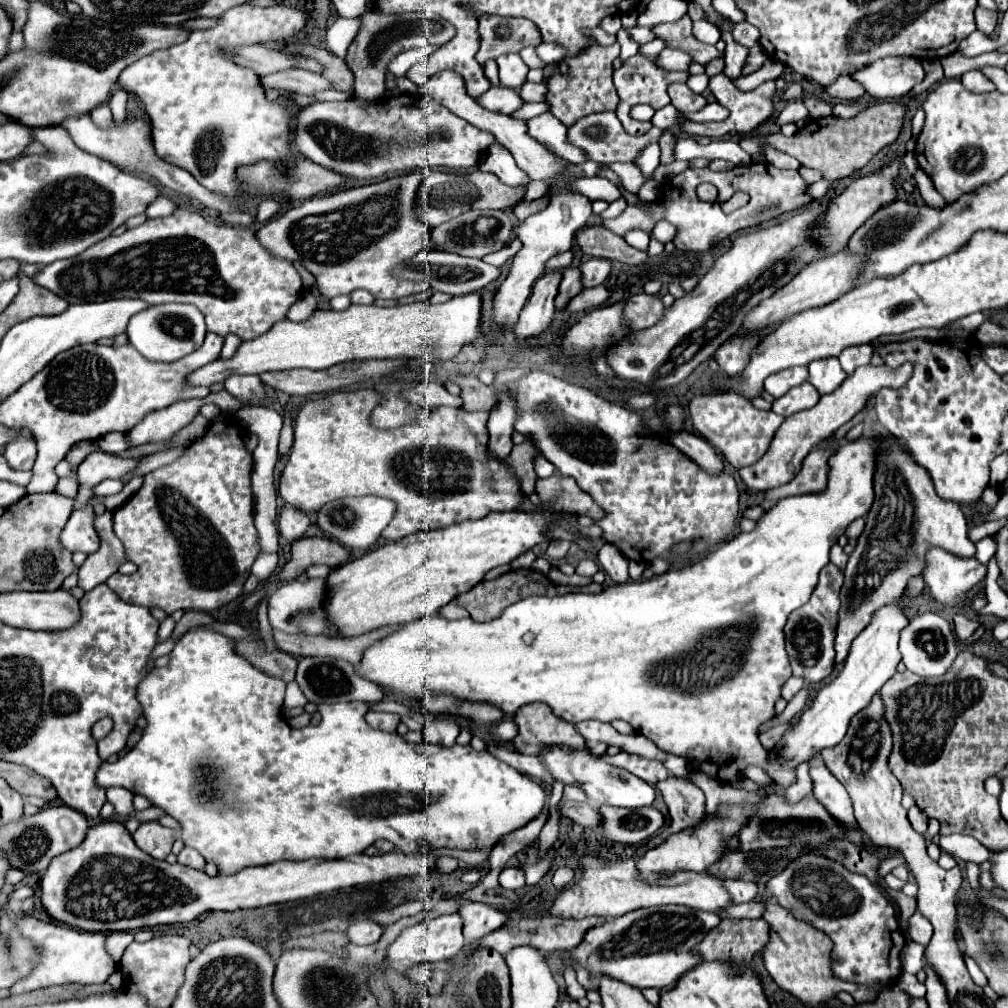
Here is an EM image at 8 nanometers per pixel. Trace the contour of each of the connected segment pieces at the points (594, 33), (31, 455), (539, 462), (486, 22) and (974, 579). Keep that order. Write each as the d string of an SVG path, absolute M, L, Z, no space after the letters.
M600 27L588 29L588 33L584 33L584 35L586 35L586 37L594 37L594 41L600 43L600 45L612 45L612 43L614 43L614 35L604 33Z
M16 439L6 447L4 457L12 469L30 471L36 461L36 443L32 439Z
M536 457L534 459L534 471L538 477L550 477L556 471L556 467L550 461L546 461L544 457Z
M482 15L478 19L478 35L480 35L480 51L476 53L476 61L480 65L504 53L518 53L526 45L542 43L536 25L520 17Z
M930 549L926 559L926 569L924 569L924 581L928 583L934 601L950 609L962 609L968 599L968 593L986 577L986 573L988 567L982 565L978 559L962 559L946 553L944 549Z

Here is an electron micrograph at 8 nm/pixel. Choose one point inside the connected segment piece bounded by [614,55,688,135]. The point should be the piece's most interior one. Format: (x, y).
(638, 80)

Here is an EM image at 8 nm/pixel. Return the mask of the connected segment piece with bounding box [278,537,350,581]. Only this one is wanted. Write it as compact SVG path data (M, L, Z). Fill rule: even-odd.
M326 537L298 539L292 543L290 553L292 553L290 561L284 565L284 569L278 575L280 581L294 581L306 571L310 563L324 563L328 567L336 567L350 559L348 549L338 545L338 541Z

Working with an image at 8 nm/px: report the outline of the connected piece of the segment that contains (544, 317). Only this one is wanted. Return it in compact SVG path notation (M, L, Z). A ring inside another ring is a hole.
M548 271L536 279L536 283L532 285L532 297L520 313L522 319L514 327L516 339L530 339L550 331L556 319L554 297L558 293L558 283L560 271Z

